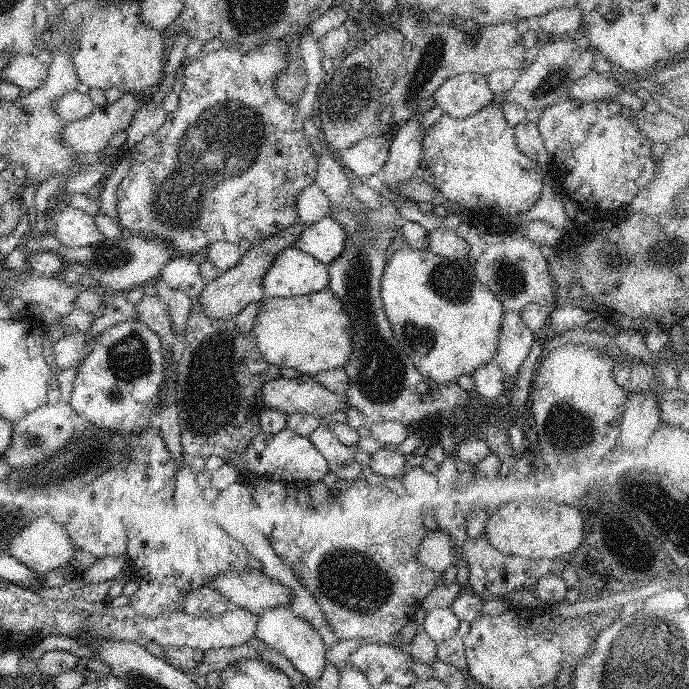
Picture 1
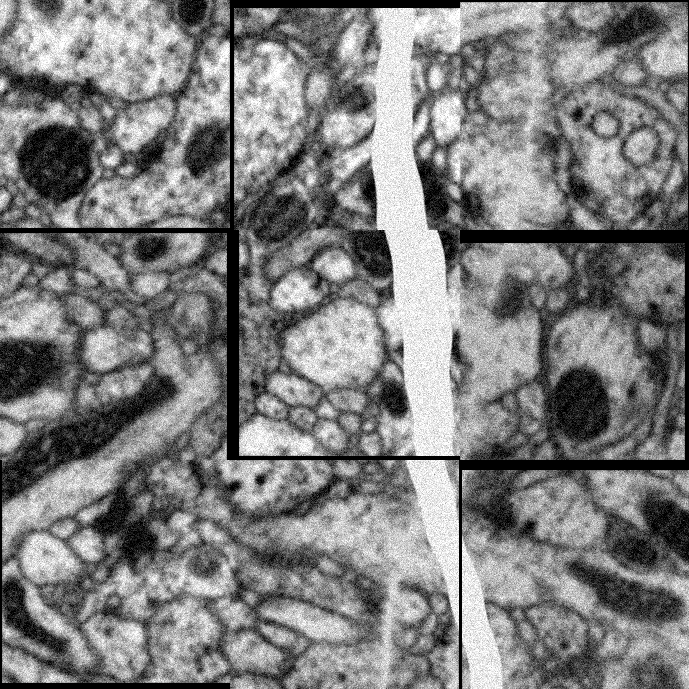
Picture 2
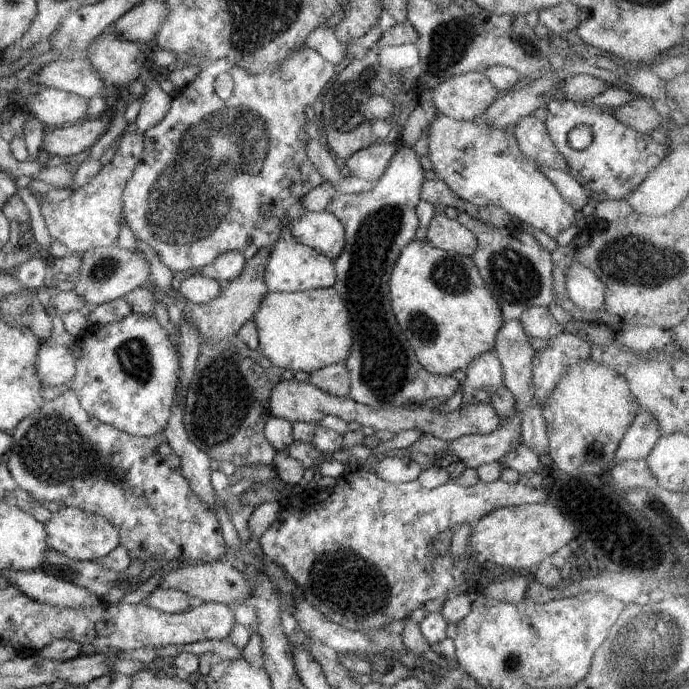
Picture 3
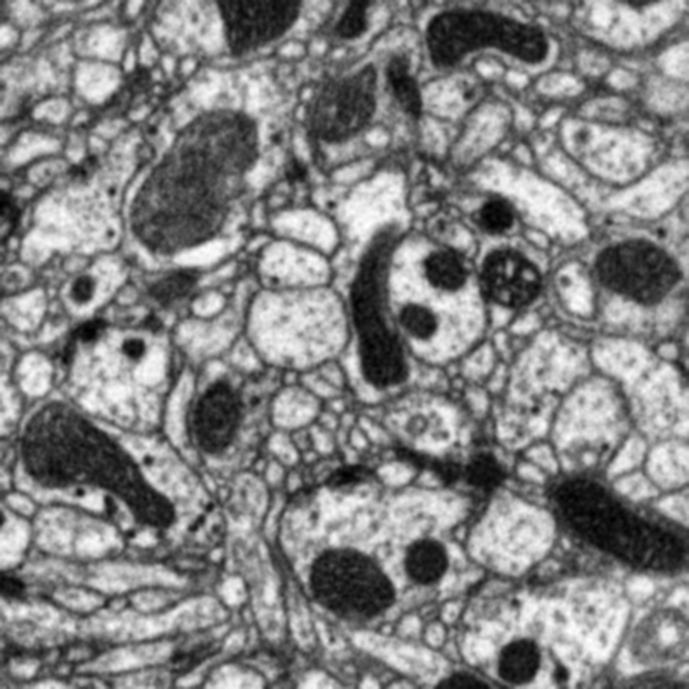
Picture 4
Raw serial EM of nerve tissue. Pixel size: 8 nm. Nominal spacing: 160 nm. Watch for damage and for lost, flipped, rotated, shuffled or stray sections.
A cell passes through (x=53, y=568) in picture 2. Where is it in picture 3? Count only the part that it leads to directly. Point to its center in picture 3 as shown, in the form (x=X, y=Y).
(x=12, y=539)

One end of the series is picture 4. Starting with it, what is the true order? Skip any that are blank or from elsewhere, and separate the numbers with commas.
4, 3, 1, 2

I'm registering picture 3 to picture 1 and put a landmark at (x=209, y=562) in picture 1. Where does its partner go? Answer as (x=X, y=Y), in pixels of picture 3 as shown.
(x=201, y=563)

